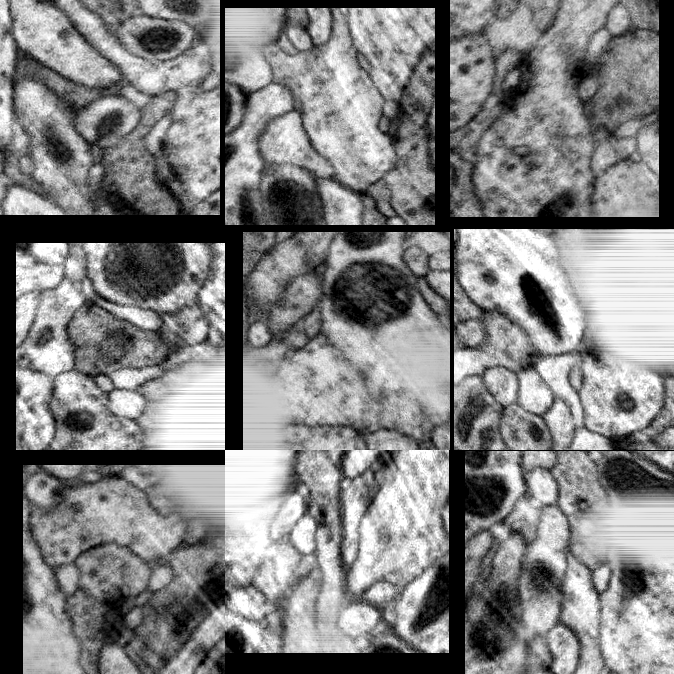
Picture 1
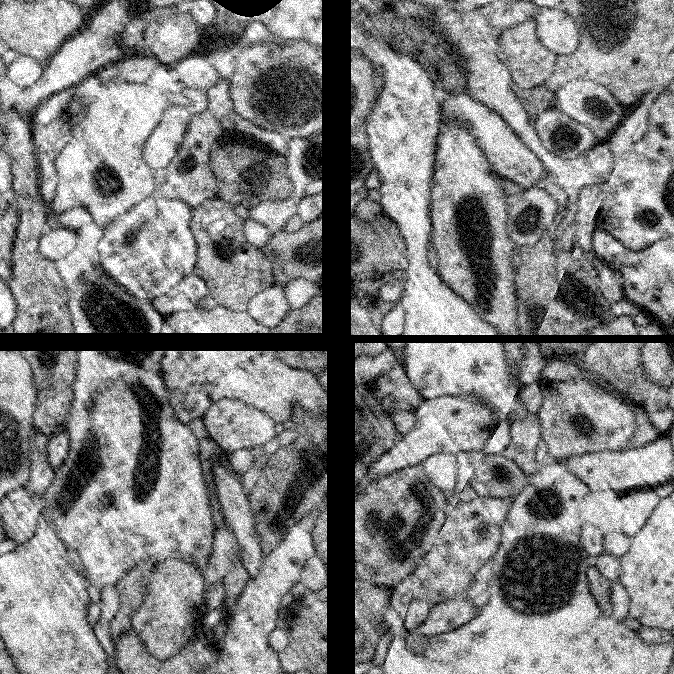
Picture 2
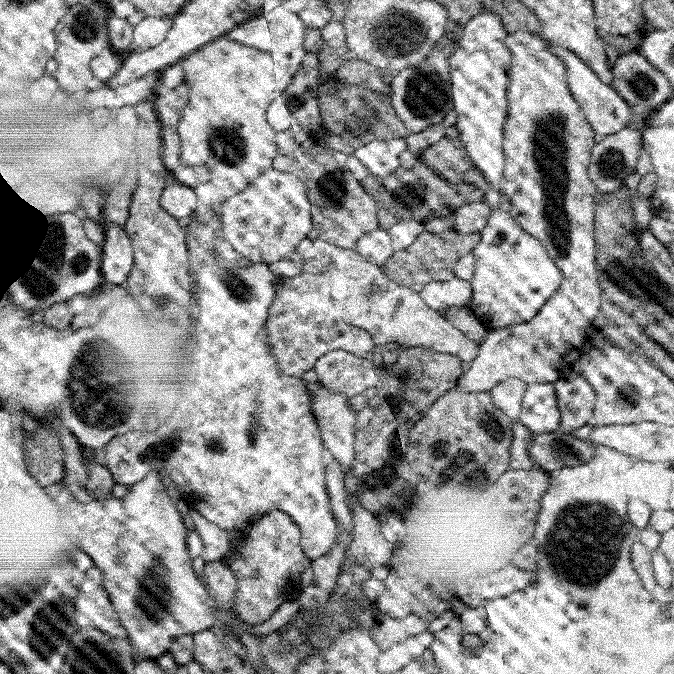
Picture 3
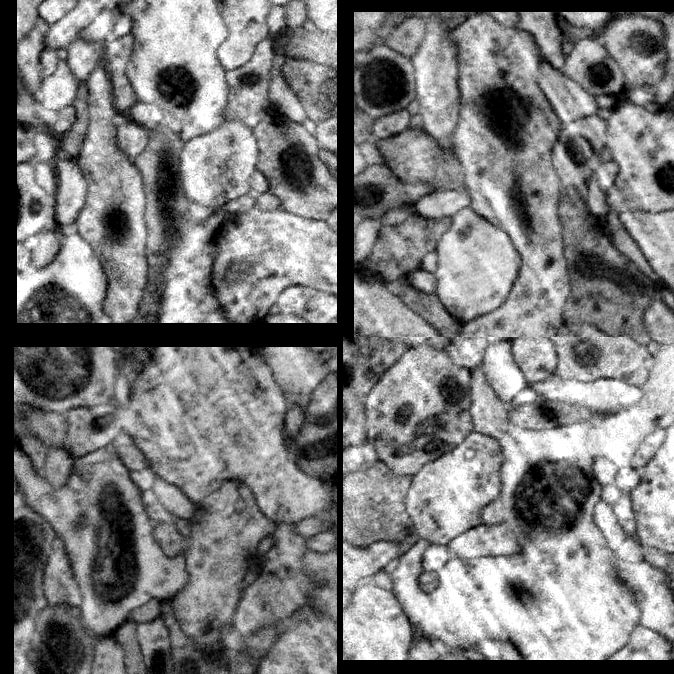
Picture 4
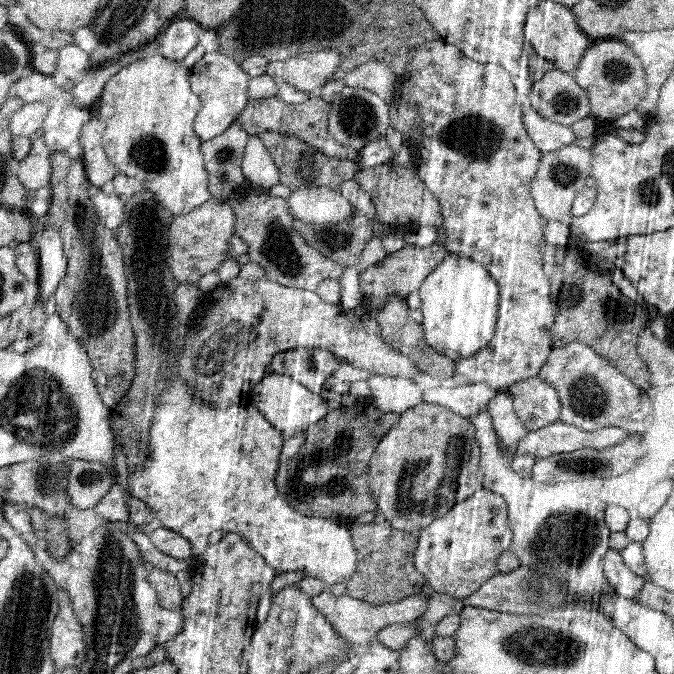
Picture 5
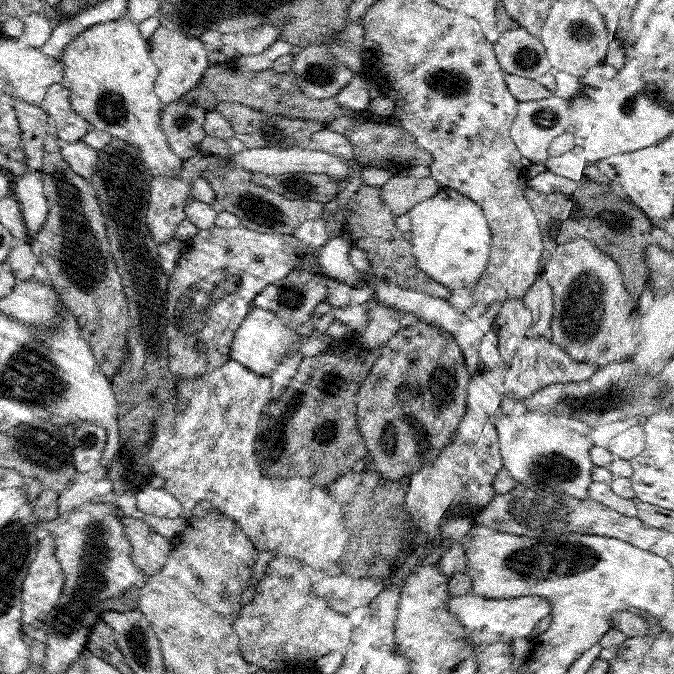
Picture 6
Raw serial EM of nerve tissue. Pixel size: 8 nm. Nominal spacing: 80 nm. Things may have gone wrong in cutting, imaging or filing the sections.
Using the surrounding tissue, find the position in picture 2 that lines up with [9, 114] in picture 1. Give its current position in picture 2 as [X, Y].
[429, 202]

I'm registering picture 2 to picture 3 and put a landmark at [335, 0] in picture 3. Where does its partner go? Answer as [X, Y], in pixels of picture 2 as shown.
[225, 64]

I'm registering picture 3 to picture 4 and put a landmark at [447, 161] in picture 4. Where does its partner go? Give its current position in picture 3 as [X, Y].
[487, 171]

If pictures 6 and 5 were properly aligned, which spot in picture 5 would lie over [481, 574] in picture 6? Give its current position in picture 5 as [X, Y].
[472, 649]

